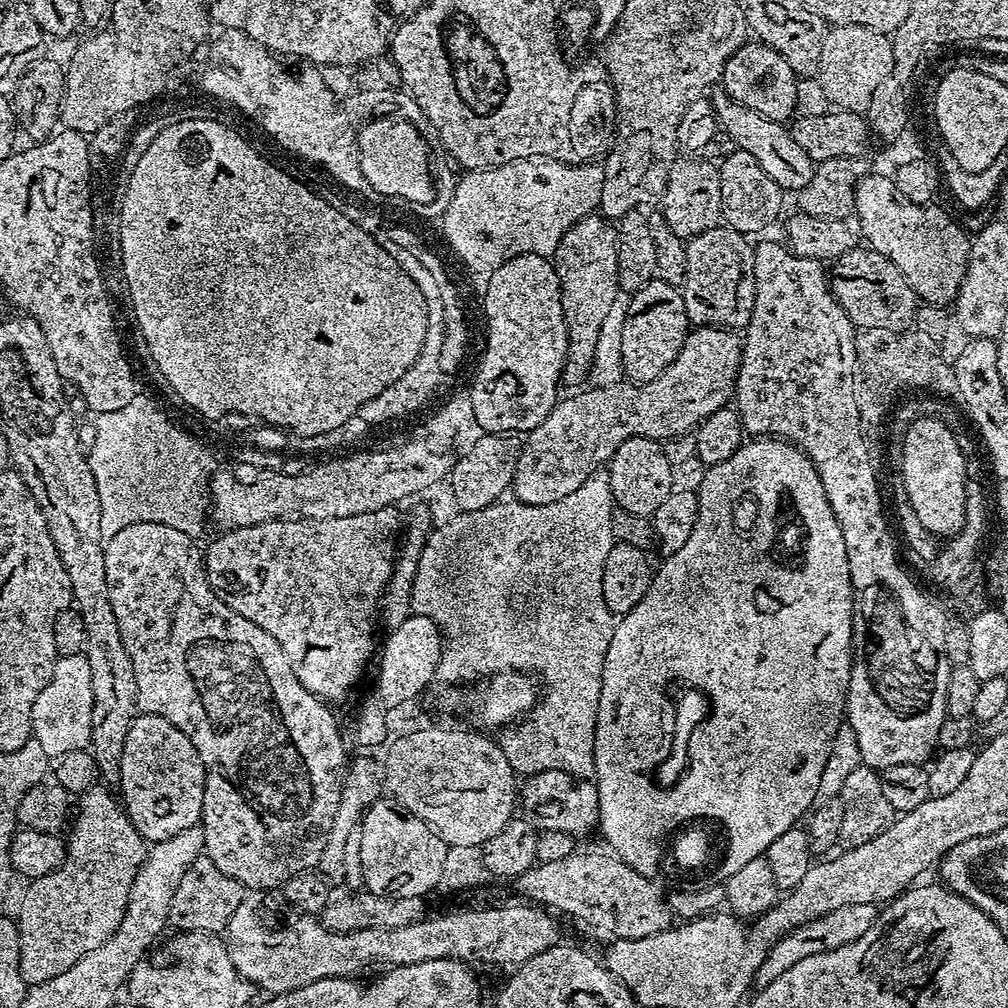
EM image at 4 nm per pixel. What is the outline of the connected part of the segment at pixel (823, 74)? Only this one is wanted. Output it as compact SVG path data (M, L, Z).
M842 24L833 27L824 37L818 83L837 109L864 114L871 109L877 92L889 83L893 67L892 40L885 33Z

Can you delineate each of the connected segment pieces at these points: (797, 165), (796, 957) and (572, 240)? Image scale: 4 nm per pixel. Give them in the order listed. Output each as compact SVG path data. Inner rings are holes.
M723 90L716 91L711 93L710 99L716 119L720 121L720 132L729 137L739 151L750 154L750 158L754 158L754 162L762 166L762 170L766 170L766 174L770 174L770 178L774 178L774 182L785 193L803 192L807 188L804 180L811 183L816 174L817 165L808 157L806 150L802 150L802 146L794 142L789 125L766 118L758 114L758 110L750 110L750 106L742 106L728 99L727 92Z
M855 904L844 906L842 910L832 910L830 914L824 914L822 918L811 920L802 926L795 928L787 935L781 936L780 940L768 954L762 966L758 966L755 983L763 986L774 982L794 966L794 962L802 962L802 958L810 958L814 954L826 954L830 950L838 950L842 946L850 946L850 942L858 942L866 930L870 930L878 920L878 908L875 904Z
M599 214L585 216L579 223L565 234L556 255L554 267L556 277L560 283L560 305L568 331L568 349L564 359L563 379L572 384L580 384L590 376L592 359L594 358L594 346L598 346L598 334L602 334L602 322L606 322L610 314L610 306L618 302L621 295L618 282L618 254L616 253L616 241L618 232L609 221Z

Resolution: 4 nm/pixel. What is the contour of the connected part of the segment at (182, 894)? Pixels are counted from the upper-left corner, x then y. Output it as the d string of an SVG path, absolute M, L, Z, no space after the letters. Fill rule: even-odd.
M201 854L190 866L190 870L182 874L182 882L178 882L174 898L170 898L168 922L180 934L220 934L227 929L234 910L238 910L245 899L244 885L222 874L222 870L218 870L218 866L210 862L207 854Z

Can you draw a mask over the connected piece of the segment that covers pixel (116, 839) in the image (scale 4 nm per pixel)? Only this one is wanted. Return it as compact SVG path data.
M95 786L79 797L80 809L76 812L72 833L67 833L66 836L68 853L62 866L49 876L31 881L20 900L20 966L21 976L28 986L45 984L52 978L58 978L70 970L74 962L98 950L98 946L105 944L116 933L126 914L130 886L134 886L134 878L144 864L146 841L130 822L123 803L107 791L111 792L107 787Z

